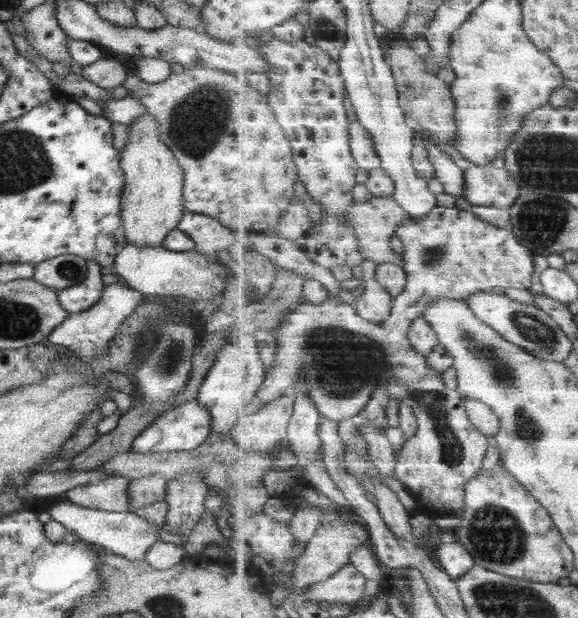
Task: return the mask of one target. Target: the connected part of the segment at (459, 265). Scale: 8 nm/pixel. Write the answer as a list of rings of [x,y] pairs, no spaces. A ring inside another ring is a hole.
[[[439,206],[422,220],[411,219],[408,215],[395,233],[402,242],[401,256],[404,258],[408,282],[405,291],[393,297],[391,315],[384,322],[367,321],[357,313],[353,304],[344,303],[338,296],[327,297],[321,305],[302,299],[275,330],[278,341],[276,364],[266,373],[266,380],[259,388],[254,408],[292,394],[298,383],[305,380],[308,396],[317,404],[322,417],[338,422],[349,418],[357,419],[370,403],[372,393],[377,388],[387,388],[392,399],[410,405],[418,419],[417,435],[413,439],[406,439],[401,450],[396,453],[398,462],[394,477],[404,483],[418,504],[416,513],[424,513],[433,519],[450,515],[455,509],[464,509],[467,482],[484,467],[486,453],[491,446],[486,434],[471,423],[465,399],[456,389],[449,389],[443,383],[442,373],[433,369],[426,356],[414,348],[408,337],[409,329],[413,321],[424,317],[426,309],[438,297],[465,300],[477,292],[496,291],[497,287],[530,290],[536,261],[532,251],[515,237],[510,227],[491,225],[479,219],[471,210],[464,211],[455,206]]]

